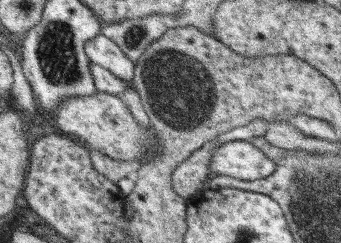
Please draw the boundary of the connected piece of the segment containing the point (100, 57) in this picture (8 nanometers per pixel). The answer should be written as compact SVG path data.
M100 33L95 39L89 40L86 51L93 64L108 69L108 73L121 80L132 80L134 64L106 35Z

